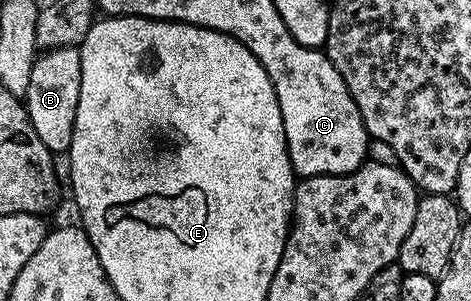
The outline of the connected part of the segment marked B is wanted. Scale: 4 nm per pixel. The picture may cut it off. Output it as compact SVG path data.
M57 47L51 51L43 50L37 56L28 73L28 89L24 96L26 112L36 129L36 137L44 141L52 153L69 152L72 145L72 129L76 125L76 105L80 105L80 50L78 47Z

